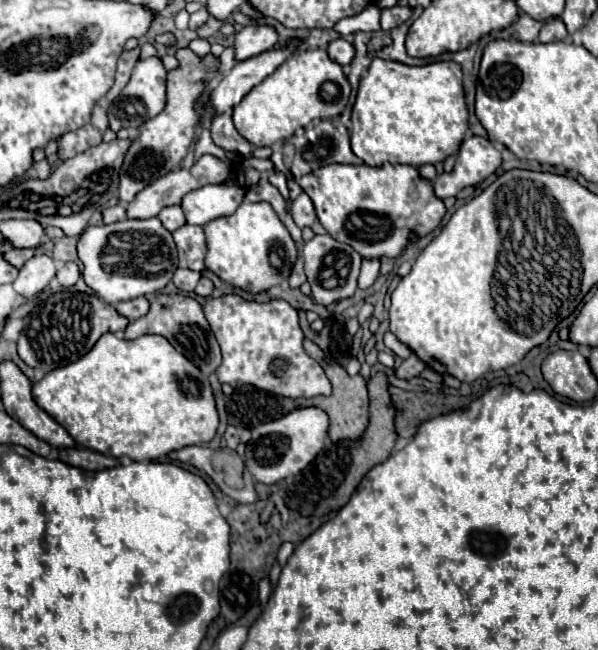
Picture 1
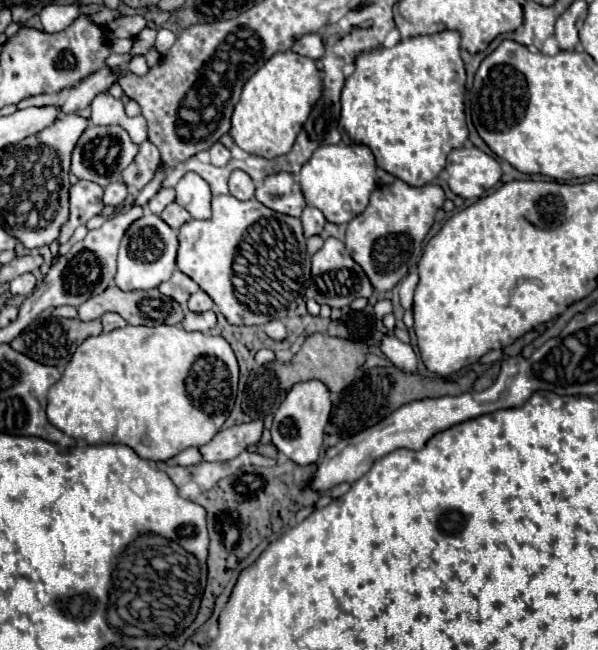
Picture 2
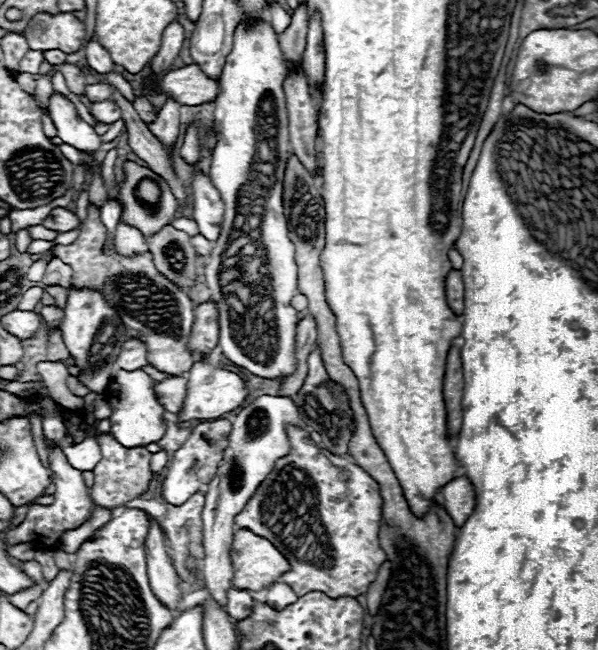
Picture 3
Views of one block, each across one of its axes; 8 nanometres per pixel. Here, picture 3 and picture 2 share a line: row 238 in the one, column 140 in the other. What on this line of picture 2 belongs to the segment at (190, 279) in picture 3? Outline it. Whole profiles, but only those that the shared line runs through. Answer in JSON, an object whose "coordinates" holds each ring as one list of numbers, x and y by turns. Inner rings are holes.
{"coordinates":[[148,140,142,142,132,164,128,168,124,168,122,182,128,186,130,192,142,190,154,178,158,162,160,162,160,152,156,150,156,146,150,144]]}

